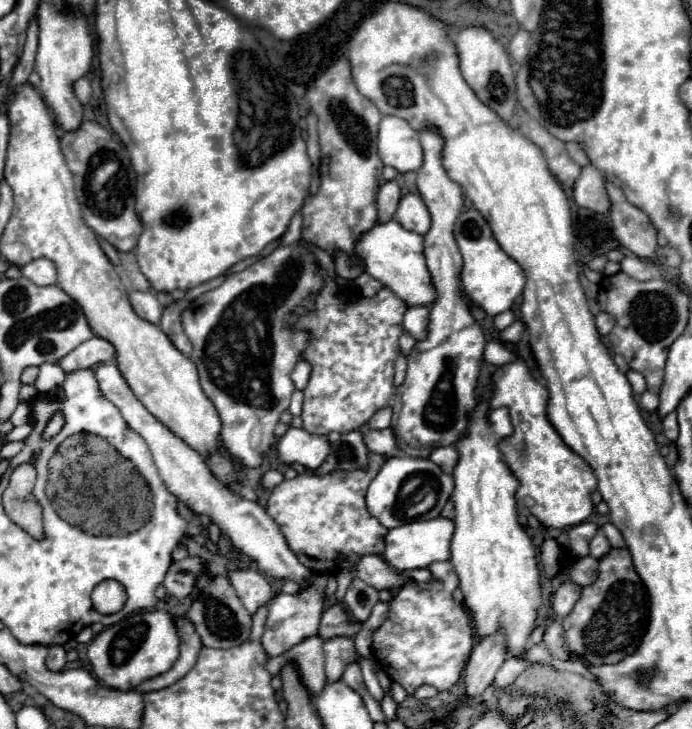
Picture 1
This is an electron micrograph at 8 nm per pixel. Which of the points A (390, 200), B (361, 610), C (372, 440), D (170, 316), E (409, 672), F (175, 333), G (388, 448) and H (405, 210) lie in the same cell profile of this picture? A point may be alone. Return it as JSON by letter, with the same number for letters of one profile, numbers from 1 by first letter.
{"A":1,"B":2,"C":3,"D":4,"E":5,"F":4,"G":3,"H":6}

